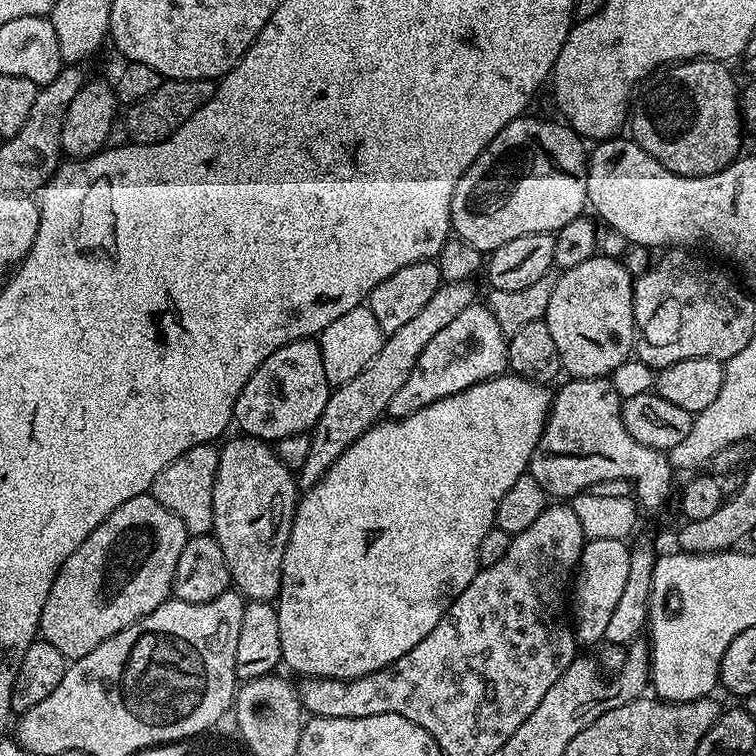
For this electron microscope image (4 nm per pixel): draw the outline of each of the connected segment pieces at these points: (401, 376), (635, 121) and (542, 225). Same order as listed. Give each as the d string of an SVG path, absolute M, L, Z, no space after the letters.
M466 280L453 284L441 283L434 298L430 298L430 302L422 306L418 318L406 322L406 326L399 330L387 333L382 350L378 350L378 358L374 358L374 362L370 362L370 366L366 366L362 374L329 391L326 410L322 410L316 427L310 432L310 450L306 454L306 462L302 462L298 469L298 484L301 489L312 488L324 477L326 470L334 466L340 455L387 413L390 398L394 398L394 394L398 394L399 388L406 383L406 378L410 378L410 370L414 370L418 354L426 350L426 345L434 339L438 330L450 326L450 322L454 322L454 318L458 318L458 314L462 314L462 310L469 308L477 299L472 286Z
M697 58L647 77L630 108L631 139L679 176L709 176L731 164L742 152L742 96L728 67L718 60Z
M533 114L519 116L510 122L482 150L482 154L462 174L452 199L452 230L480 252L491 254L498 246L506 246L513 238L526 234L546 232L554 234L566 222L578 218L588 204L588 156L585 141L577 136L567 123L555 124L552 120L539 120Z

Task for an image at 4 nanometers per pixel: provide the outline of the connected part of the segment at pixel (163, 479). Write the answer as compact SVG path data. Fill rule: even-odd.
M215 443L199 444L186 454L174 458L151 486L150 494L159 504L166 506L186 526L189 536L207 536L212 532L212 495L220 453Z

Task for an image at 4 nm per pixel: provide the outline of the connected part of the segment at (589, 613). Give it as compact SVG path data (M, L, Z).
M602 538L585 543L570 588L570 623L577 645L596 644L604 640L606 625L622 598L622 589L629 574L630 548L625 541Z

